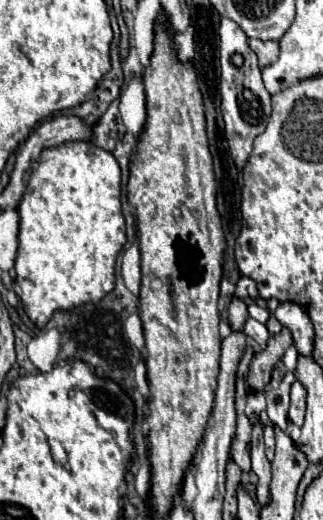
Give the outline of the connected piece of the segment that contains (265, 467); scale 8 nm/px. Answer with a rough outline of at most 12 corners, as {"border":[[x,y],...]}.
{"border":[[253,424],[251,462],[259,476],[257,500],[267,504],[271,464],[265,456],[263,424]]}

